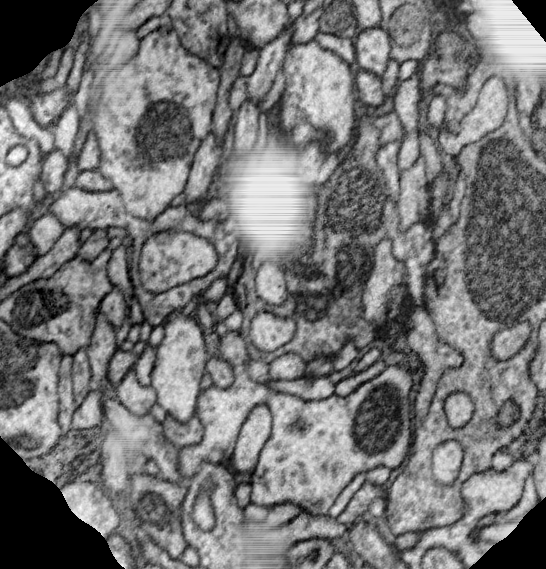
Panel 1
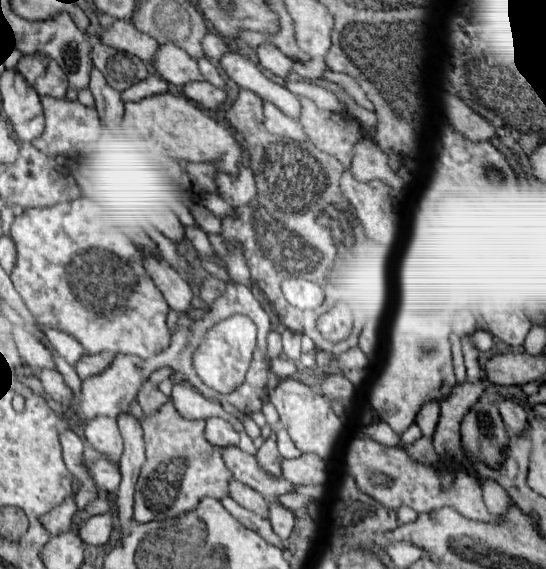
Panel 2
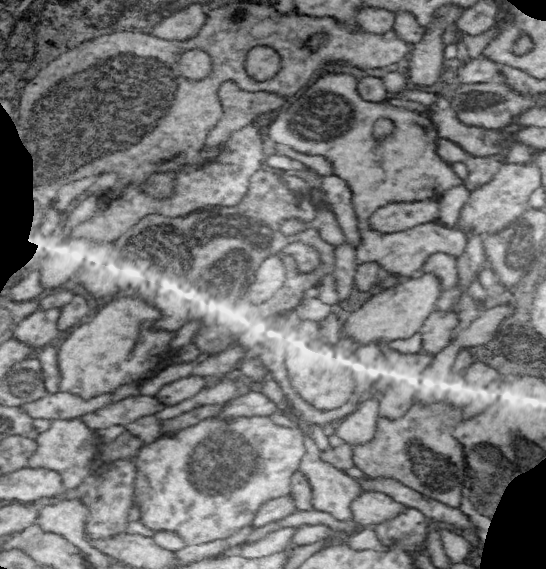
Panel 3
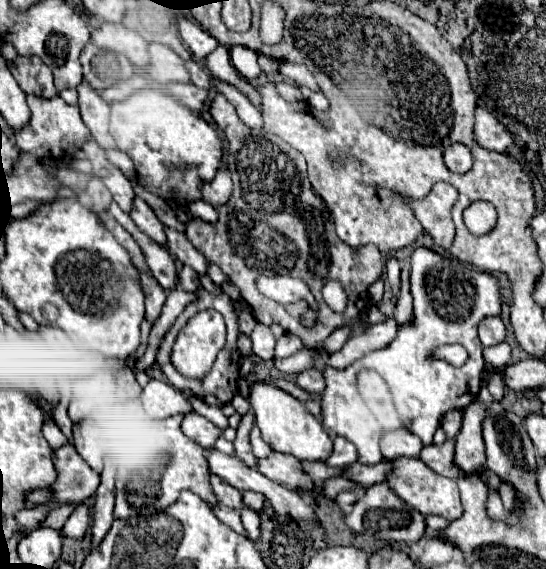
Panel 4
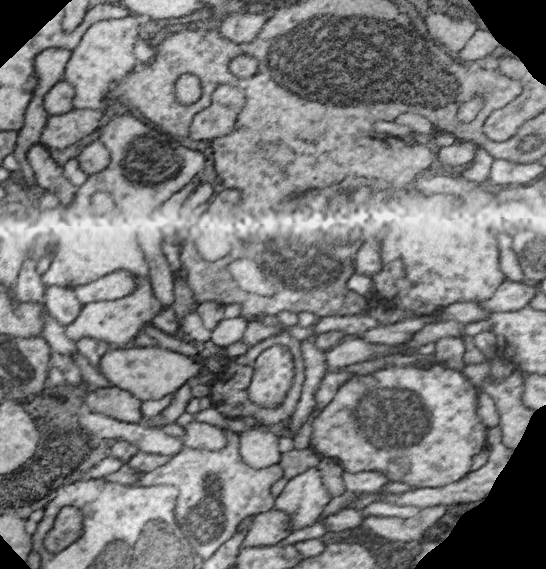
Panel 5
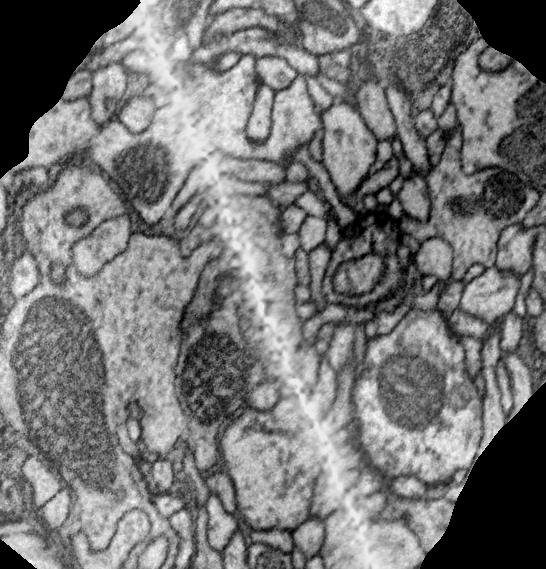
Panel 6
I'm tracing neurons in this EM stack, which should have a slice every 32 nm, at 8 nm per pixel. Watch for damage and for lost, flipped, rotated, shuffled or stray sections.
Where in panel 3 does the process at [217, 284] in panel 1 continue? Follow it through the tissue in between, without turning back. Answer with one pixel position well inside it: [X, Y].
[311, 330]

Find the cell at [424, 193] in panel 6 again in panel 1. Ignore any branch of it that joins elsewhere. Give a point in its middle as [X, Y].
[113, 307]

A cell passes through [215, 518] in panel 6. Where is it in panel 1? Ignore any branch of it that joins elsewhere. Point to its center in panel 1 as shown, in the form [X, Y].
[372, 55]

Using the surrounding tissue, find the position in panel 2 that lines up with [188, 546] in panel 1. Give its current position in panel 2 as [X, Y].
[395, 510]

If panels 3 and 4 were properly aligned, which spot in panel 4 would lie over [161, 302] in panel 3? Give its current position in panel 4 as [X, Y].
[219, 173]

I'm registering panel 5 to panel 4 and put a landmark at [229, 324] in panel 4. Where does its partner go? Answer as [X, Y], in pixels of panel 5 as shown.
[266, 344]

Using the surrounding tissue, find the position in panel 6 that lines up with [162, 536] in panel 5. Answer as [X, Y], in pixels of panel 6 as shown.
[512, 154]

